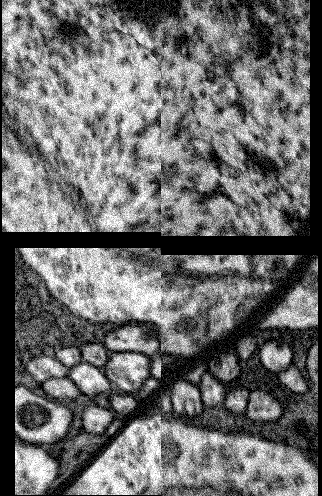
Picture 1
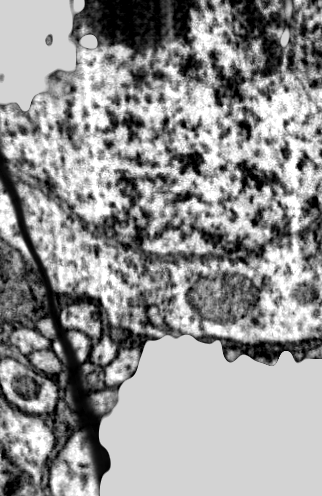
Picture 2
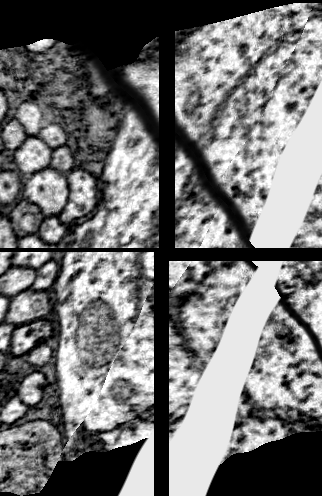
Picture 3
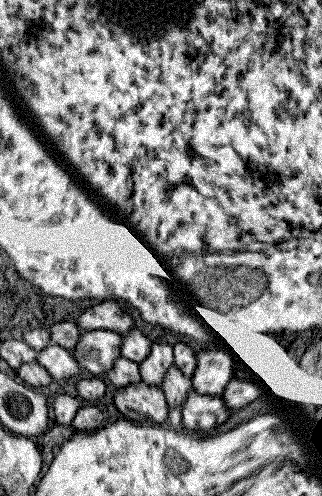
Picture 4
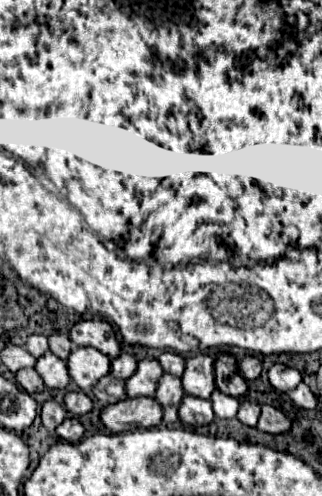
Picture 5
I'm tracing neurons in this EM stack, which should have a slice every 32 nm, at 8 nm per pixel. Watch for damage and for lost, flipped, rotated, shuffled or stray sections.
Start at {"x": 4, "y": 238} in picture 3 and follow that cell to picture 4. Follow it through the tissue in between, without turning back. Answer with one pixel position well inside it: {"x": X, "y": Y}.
{"x": 142, "y": 401}

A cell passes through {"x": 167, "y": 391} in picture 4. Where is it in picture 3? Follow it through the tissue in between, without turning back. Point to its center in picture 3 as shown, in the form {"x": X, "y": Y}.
{"x": 14, "y": 281}

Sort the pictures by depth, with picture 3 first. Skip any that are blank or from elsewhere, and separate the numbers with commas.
3, 5, 2, 1, 4

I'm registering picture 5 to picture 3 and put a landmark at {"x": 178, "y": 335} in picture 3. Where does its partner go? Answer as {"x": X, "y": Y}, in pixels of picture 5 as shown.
{"x": 261, "y": 262}

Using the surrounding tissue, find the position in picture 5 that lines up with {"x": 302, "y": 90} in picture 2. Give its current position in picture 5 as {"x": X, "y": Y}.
{"x": 315, "y": 61}

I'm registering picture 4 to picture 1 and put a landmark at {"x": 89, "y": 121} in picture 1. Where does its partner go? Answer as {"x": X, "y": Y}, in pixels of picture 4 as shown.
{"x": 60, "y": 116}

